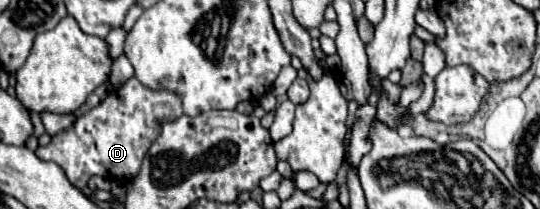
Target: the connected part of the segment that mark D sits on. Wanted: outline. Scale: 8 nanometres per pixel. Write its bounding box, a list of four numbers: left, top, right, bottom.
[35,77,183,189]

